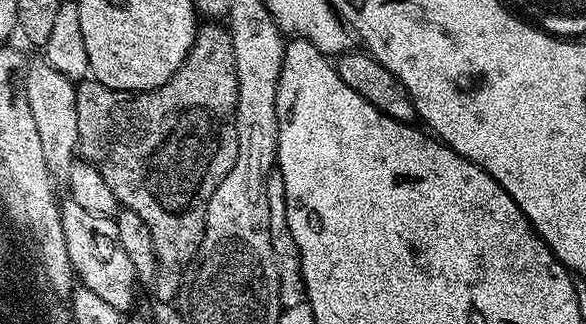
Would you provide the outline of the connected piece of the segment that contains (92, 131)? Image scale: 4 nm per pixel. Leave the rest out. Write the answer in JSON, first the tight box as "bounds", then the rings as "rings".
{"bounds":[76,21,239,303],"rings":[[[217,21],[202,22],[183,65],[153,91],[112,91],[92,77],[80,80],[76,89],[80,158],[92,163],[103,181],[111,185],[111,193],[115,193],[118,204],[126,211],[139,213],[143,225],[151,229],[157,258],[157,276],[152,281],[151,290],[157,303],[173,303],[181,294],[181,281],[189,262],[203,241],[211,193],[215,193],[219,181],[223,181],[231,165],[235,165],[239,153],[235,45],[228,26]]]}

